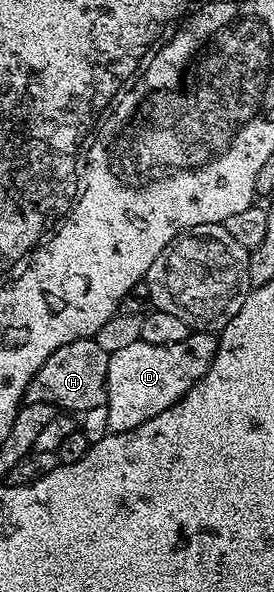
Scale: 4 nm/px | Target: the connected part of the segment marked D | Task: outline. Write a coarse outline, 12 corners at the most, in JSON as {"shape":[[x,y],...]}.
{"shape":[[218,335],[109,352],[110,431],[131,431],[208,373]]}

